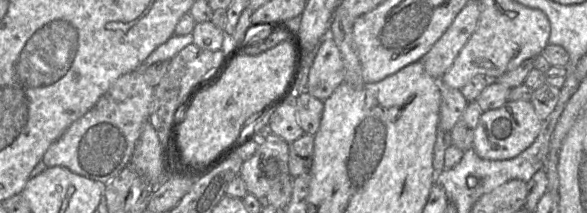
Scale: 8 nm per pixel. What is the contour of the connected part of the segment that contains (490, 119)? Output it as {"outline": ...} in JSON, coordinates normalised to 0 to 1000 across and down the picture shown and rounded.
{"outline":[[[864,474],[847,512],[821,526],[809,610],[804,695],[823,746],[872,746],[906,681],[920,620],[922,573],[903,474]]]}

